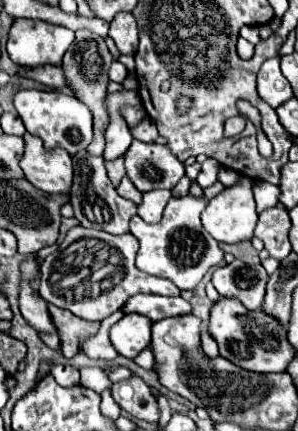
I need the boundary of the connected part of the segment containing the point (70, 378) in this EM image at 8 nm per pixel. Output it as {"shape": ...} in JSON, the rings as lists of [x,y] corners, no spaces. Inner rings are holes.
{"shape":[[[55,365],[51,375],[61,387],[73,387],[79,383],[79,369],[75,369],[71,365]]]}

